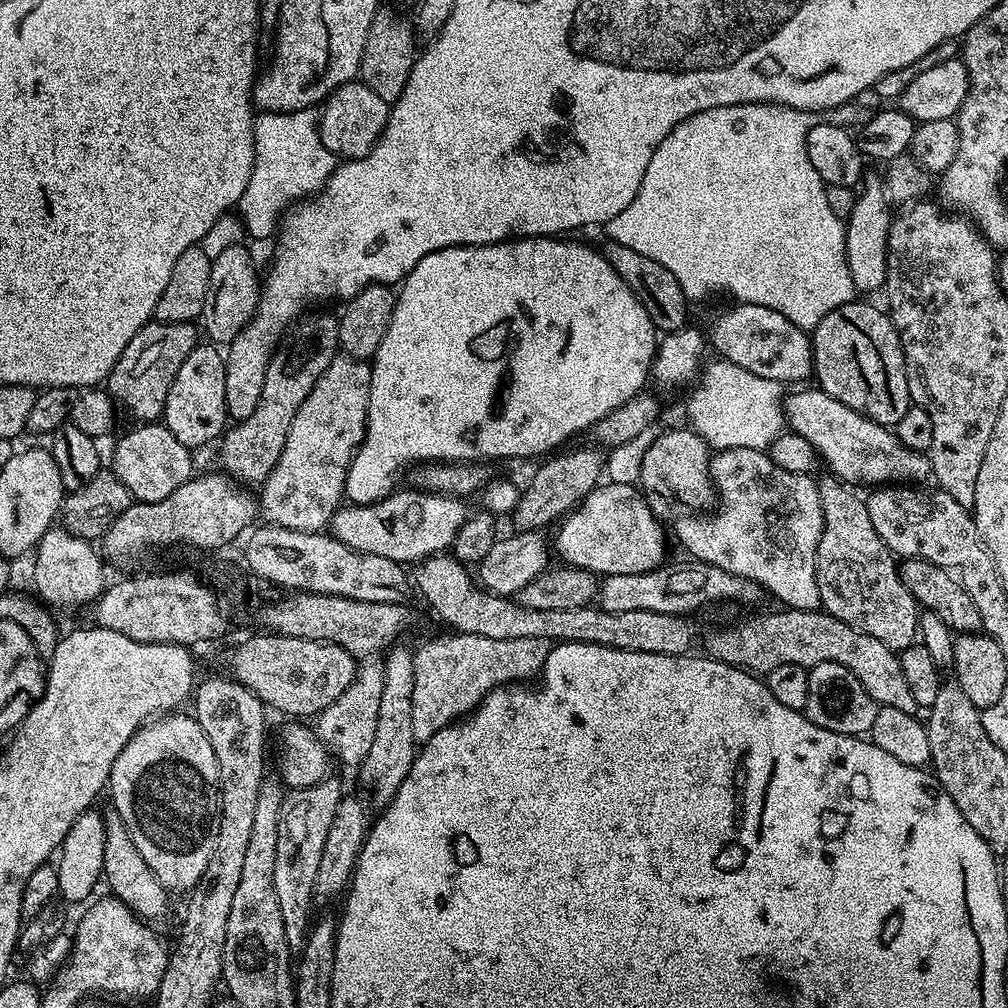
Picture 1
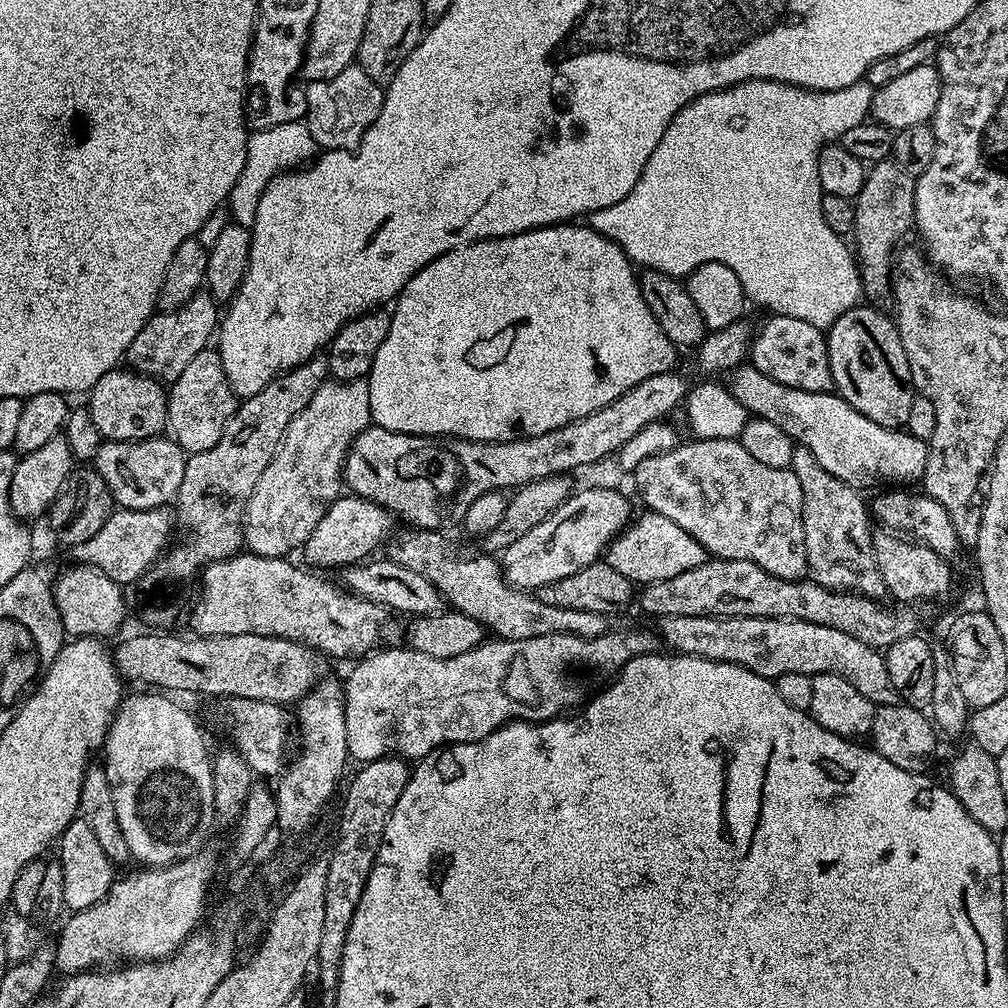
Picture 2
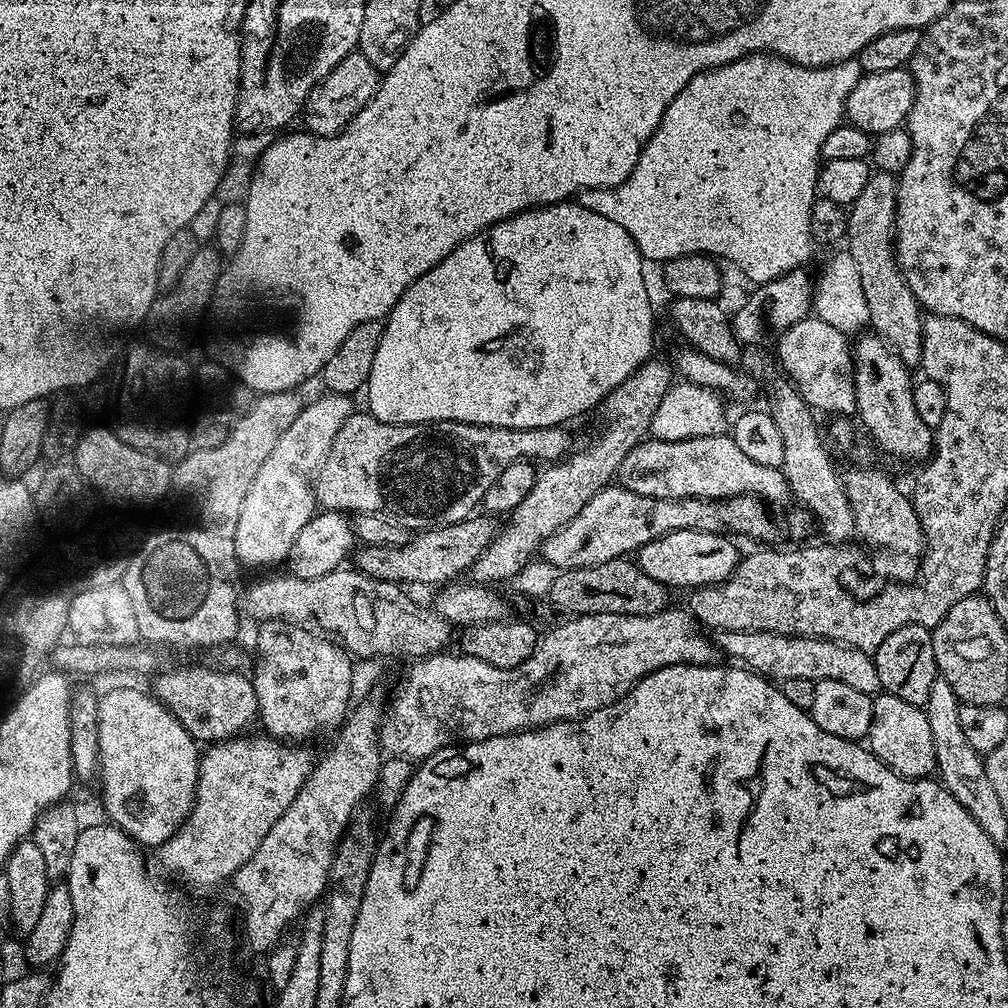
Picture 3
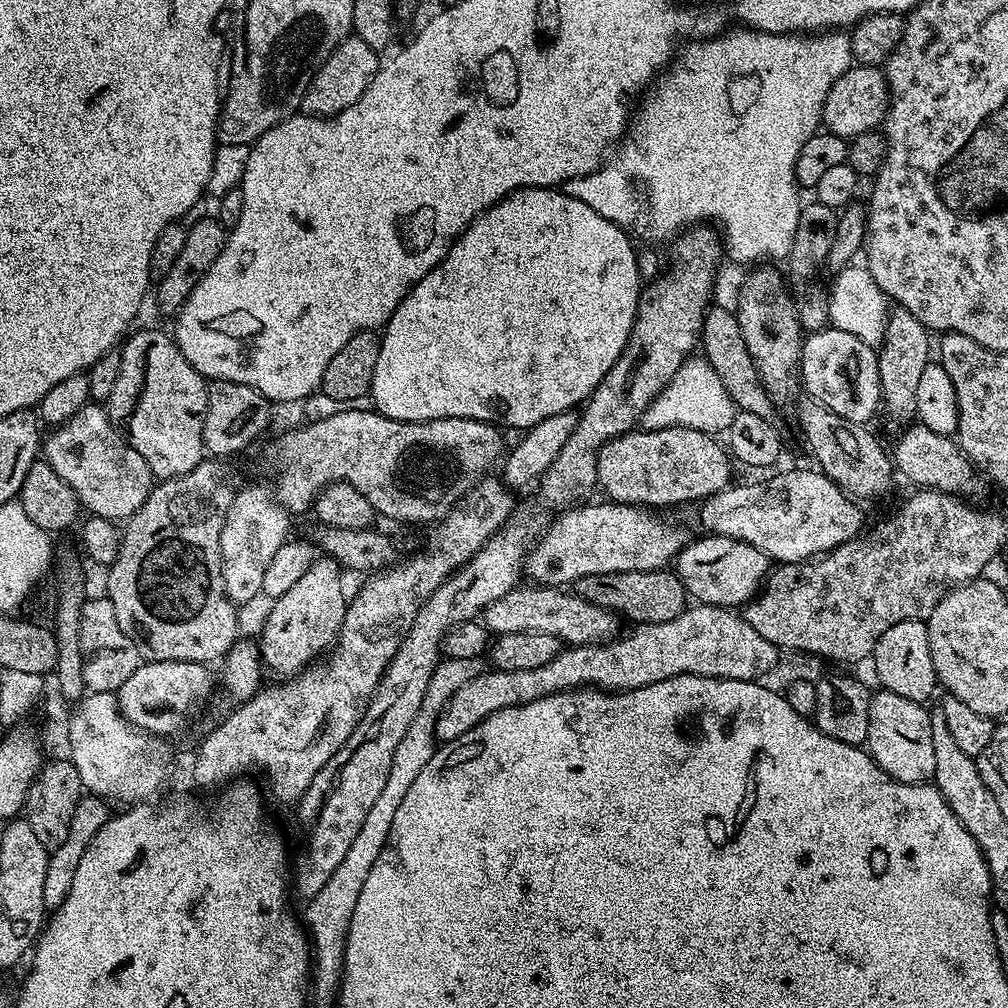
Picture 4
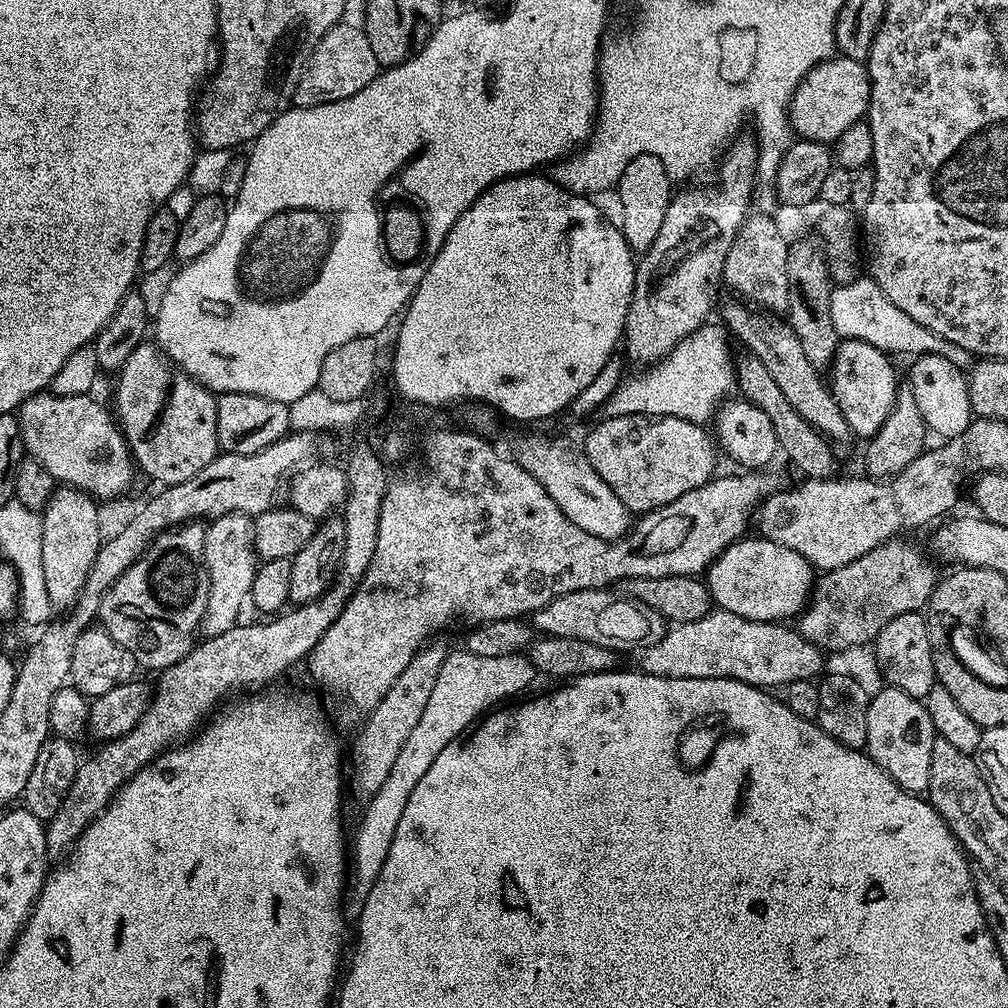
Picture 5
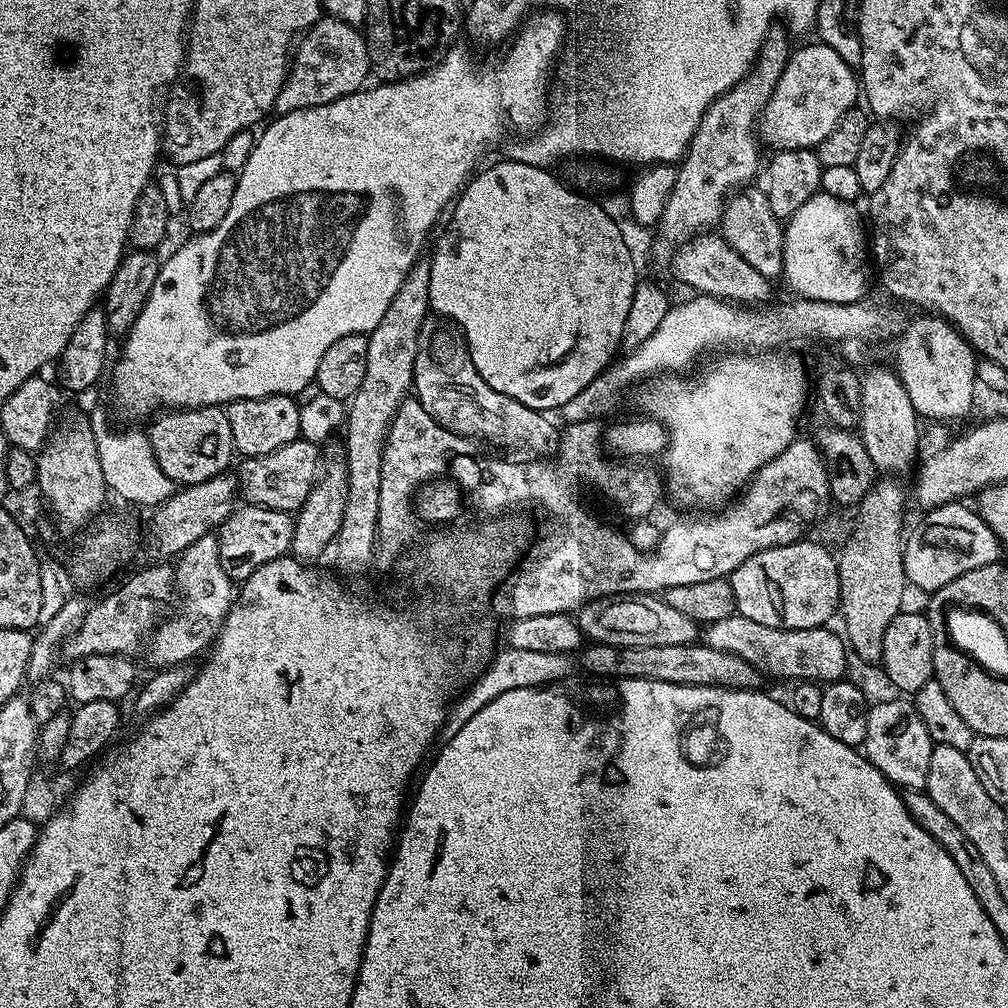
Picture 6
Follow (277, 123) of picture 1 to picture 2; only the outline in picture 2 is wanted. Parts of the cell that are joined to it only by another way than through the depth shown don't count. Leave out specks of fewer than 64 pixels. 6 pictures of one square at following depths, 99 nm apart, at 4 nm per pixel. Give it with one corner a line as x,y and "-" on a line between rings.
304,120
282,122
273,128
253,131
248,138
246,162
242,166
242,174
234,182
232,192
226,201
226,208
232,211
231,219
237,224
250,226
256,217
258,202
269,182
285,170
296,170
307,165
317,152
314,138

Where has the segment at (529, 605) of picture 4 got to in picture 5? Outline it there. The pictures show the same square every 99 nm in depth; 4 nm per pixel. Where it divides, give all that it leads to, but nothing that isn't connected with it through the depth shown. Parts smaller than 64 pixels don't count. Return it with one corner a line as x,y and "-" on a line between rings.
591,588
590,590
574,590
570,594
562,594
531,613
530,623
537,633
545,636
561,636
562,638
582,638
582,642
594,642
594,646
609,648
612,652
623,654
631,648
643,650
663,638
666,621
645,604
637,604
631,598
612,600
608,588

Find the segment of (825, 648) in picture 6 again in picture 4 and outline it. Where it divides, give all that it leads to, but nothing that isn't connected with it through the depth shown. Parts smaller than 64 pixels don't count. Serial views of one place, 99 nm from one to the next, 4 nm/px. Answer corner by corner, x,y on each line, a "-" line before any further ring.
697,603
684,609
678,618
670,618
670,622
654,622
653,624
636,624
633,632
625,631
615,640
607,640
604,644
578,644
565,647
546,666
538,666
534,670
510,670
509,672
485,671
470,682
466,682
444,704
440,717
436,720
436,739
440,742
456,740
466,730
470,730
478,722
482,722
490,714
503,708
518,706
526,702
534,702
543,696
552,696
555,692
571,692
585,686
597,690
629,692
654,682
662,682
675,676
705,676
719,680
755,680
759,681
776,664
778,649
775,644
766,642
750,622
746,622
739,611
730,608
716,608
713,604

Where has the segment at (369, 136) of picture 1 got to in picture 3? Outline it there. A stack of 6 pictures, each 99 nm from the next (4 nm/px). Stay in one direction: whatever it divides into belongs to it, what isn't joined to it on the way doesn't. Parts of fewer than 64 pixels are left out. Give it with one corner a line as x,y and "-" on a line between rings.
359,50
351,52
338,66
326,74
326,78
313,88
302,109
303,127
314,136
333,136
338,134
374,98
380,86
381,73

